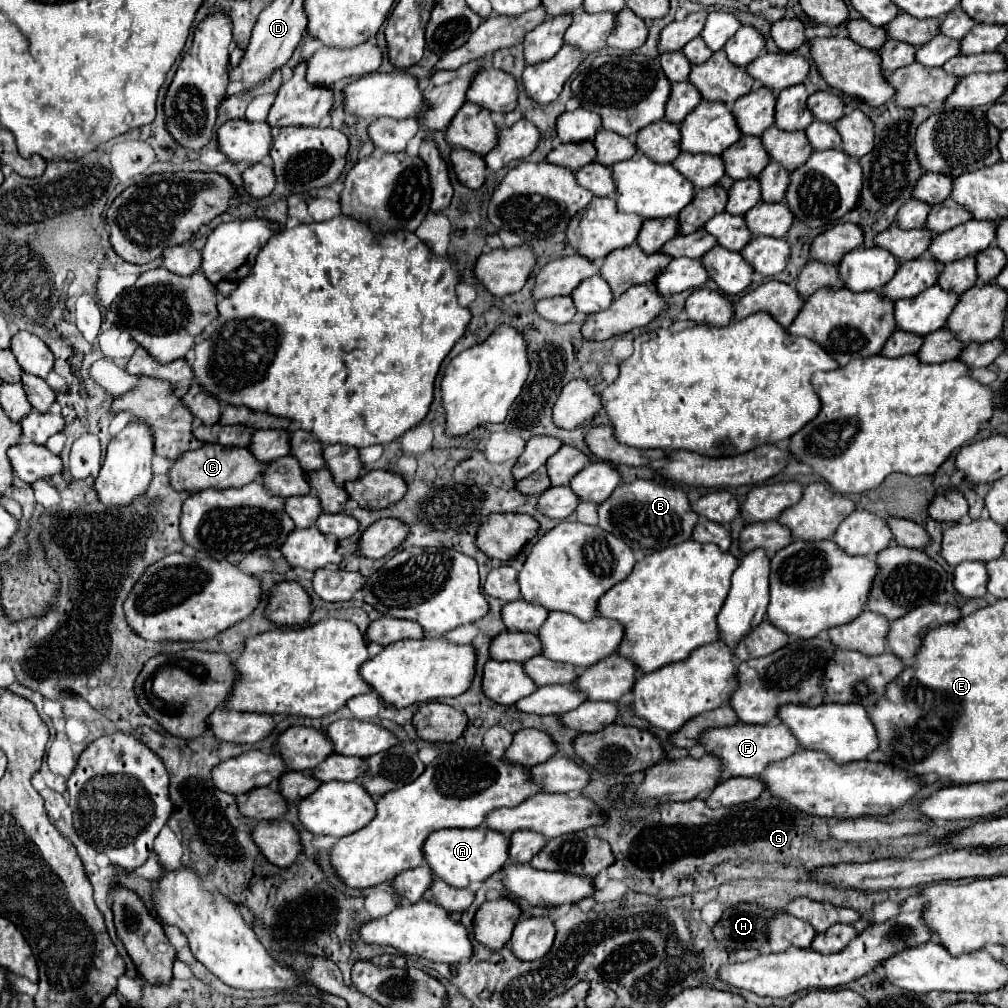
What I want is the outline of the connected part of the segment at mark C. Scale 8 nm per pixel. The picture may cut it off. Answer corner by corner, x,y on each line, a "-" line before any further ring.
204,444
198,450
180,454
172,464
172,468
168,470
168,478
172,488
178,492
202,492
208,488
226,490
226,488
246,486
258,480
262,472
264,472
264,464
258,462
246,448
224,448
218,444

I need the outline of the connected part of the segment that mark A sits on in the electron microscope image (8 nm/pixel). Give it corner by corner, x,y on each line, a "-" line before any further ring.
438,830
424,842
424,860
436,878
442,878
452,888
468,888
484,882
490,874
498,872
508,860
508,838
496,830

